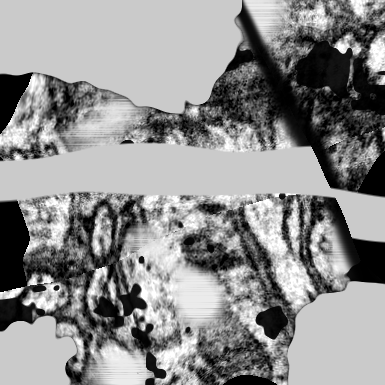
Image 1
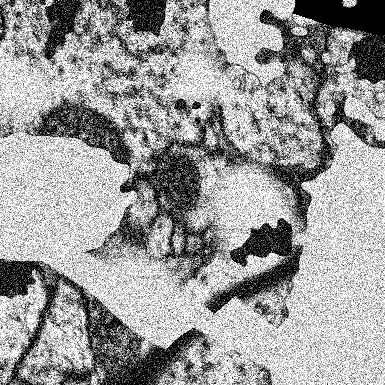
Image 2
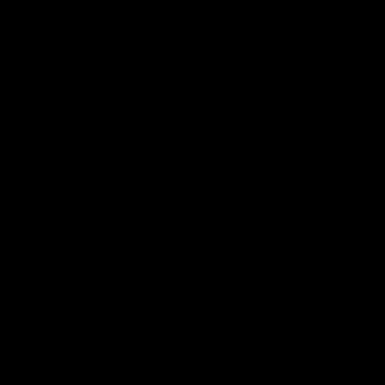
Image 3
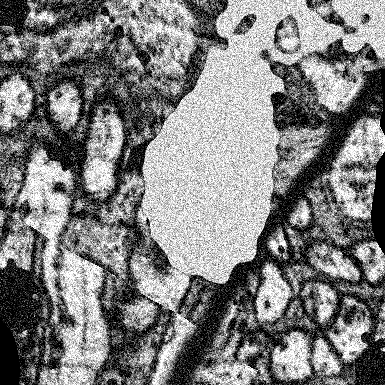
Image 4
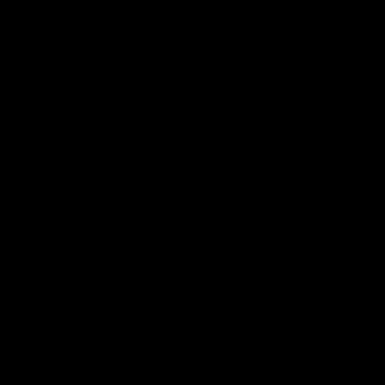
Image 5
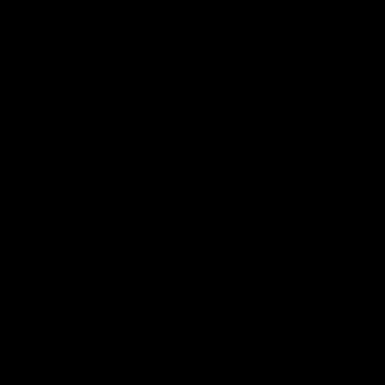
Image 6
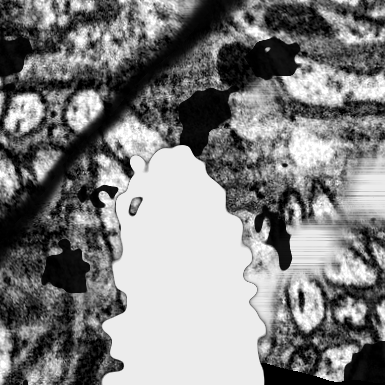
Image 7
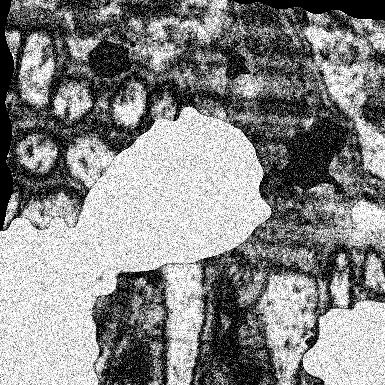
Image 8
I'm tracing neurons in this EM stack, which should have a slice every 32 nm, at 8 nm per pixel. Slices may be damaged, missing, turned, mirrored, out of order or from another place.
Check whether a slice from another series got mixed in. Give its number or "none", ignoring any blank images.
2

